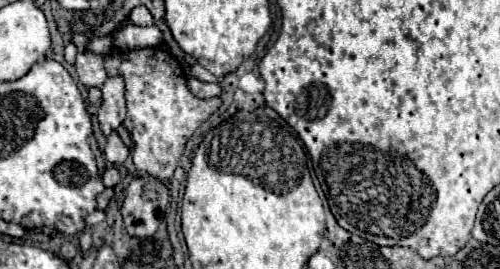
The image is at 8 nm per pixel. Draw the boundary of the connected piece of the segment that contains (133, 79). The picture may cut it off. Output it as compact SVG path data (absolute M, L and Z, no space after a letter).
M79 20L71 24L71 34L85 34L89 36L87 42L87 50L93 54L103 56L103 66L107 70L107 76L121 76L125 80L125 100L127 100L127 118L125 118L125 128L129 130L135 146L133 146L133 164L137 170L147 172L149 176L157 178L157 180L169 180L173 176L173 170L183 154L185 142L191 138L191 134L221 106L221 98L211 98L211 100L201 100L197 96L193 96L187 88L187 78L183 76L181 66L177 64L177 60L163 48L135 48L135 50L127 50L121 52L115 48L115 32L107 36L99 36L95 32L95 26L89 26L87 22Z

